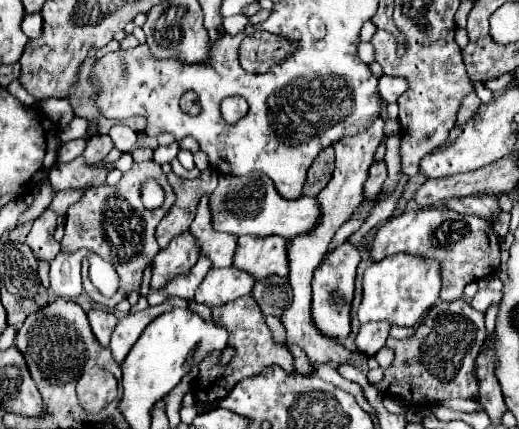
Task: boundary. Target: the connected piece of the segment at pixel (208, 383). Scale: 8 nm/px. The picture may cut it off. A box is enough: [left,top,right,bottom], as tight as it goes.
[191,294,295,406]

